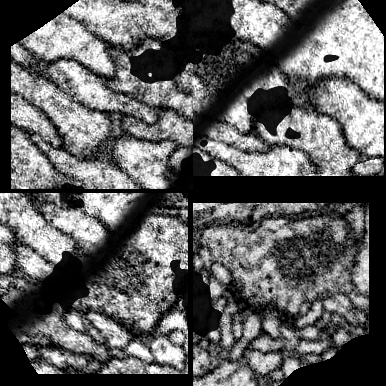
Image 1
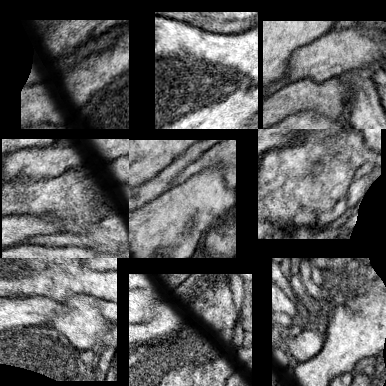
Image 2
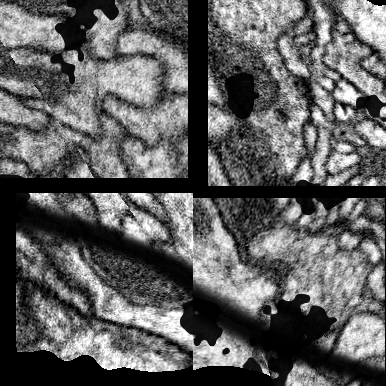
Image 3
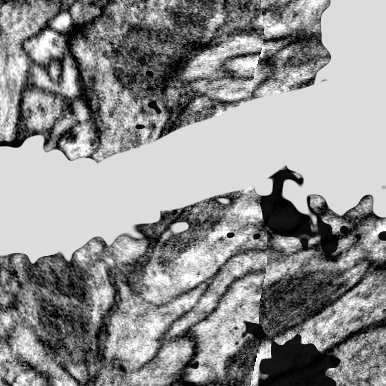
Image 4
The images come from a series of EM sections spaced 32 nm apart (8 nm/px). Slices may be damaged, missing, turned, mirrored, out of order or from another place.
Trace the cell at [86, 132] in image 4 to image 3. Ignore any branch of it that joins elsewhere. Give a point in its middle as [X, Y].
[338, 162]

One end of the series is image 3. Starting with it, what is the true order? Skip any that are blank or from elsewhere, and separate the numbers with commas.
3, 2, 1, 4

